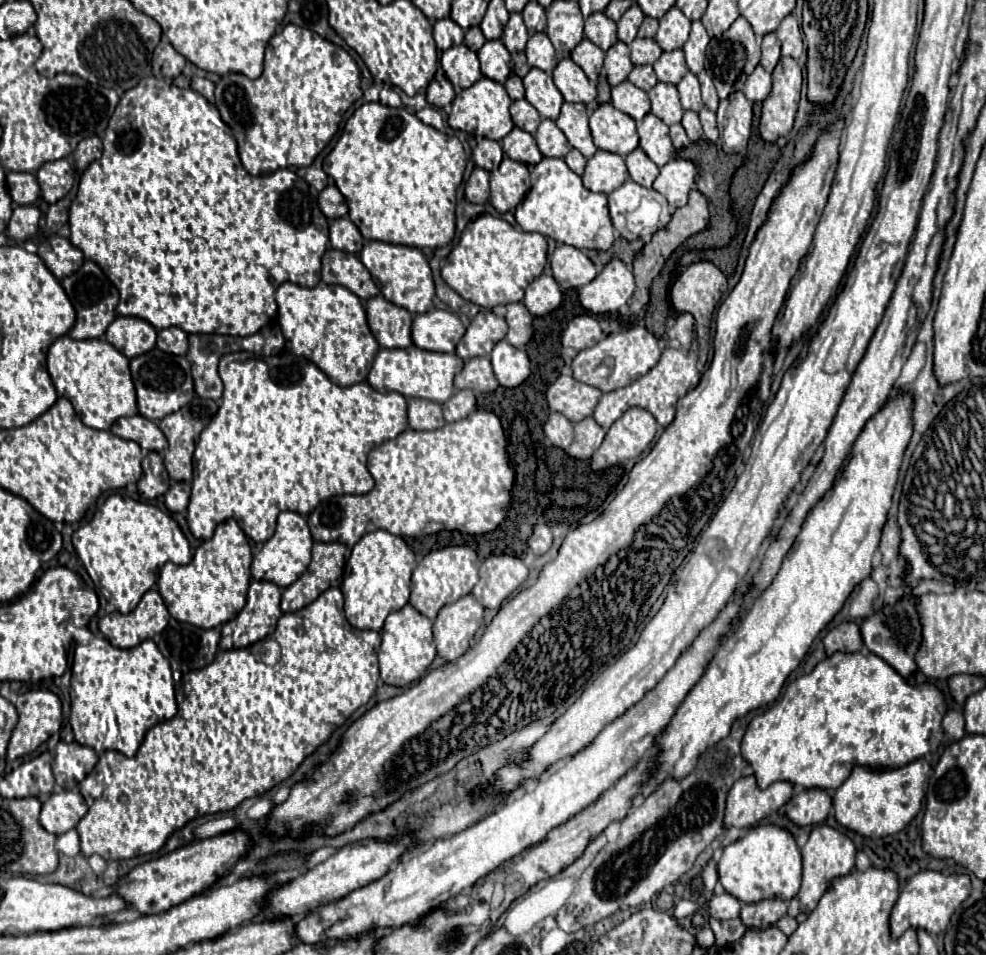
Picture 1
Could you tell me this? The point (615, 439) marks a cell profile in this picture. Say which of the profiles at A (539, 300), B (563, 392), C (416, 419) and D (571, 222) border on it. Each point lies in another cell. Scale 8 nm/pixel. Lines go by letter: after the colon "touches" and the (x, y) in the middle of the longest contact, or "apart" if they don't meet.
A: apart
B: apart
C: apart
D: apart

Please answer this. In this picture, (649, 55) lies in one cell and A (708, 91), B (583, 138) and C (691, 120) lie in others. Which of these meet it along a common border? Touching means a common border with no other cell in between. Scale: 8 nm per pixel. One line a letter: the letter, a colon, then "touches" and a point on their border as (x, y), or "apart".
A: apart
B: apart
C: apart

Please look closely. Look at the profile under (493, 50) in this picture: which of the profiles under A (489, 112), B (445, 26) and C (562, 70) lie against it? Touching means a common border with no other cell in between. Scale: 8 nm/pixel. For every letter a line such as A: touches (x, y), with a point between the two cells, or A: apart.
A: touches (493, 79)
B: apart
C: apart

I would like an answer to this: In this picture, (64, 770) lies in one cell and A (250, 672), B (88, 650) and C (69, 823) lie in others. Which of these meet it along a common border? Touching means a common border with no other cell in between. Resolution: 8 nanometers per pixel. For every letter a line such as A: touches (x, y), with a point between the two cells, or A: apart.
A: touches (89, 772)
B: touches (87, 746)
C: touches (68, 789)

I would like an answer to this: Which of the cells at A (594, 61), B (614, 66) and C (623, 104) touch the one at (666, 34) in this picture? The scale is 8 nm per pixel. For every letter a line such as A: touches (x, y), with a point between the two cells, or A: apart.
A: apart
B: apart
C: apart

